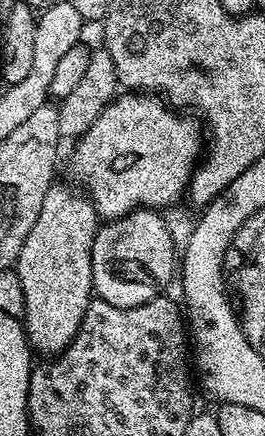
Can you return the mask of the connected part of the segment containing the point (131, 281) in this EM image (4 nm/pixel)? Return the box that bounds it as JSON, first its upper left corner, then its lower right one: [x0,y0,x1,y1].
[91,207,173,307]

